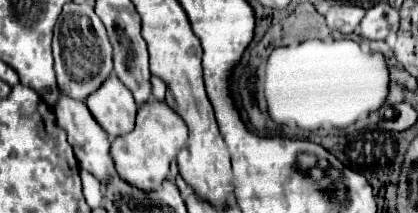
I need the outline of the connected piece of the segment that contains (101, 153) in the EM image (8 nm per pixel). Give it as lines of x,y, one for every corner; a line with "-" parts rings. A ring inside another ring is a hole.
62,97
56,105
54,105
54,113
56,113
56,121
62,129
66,129
68,133
68,141
74,149
74,155
80,163
82,169
86,169
88,173
92,173
102,185
112,177
112,169
114,169
114,159
110,155
110,141
108,135
104,133
104,129
100,129
100,125
96,123
96,119
90,115
88,107
80,101
72,101
70,97

